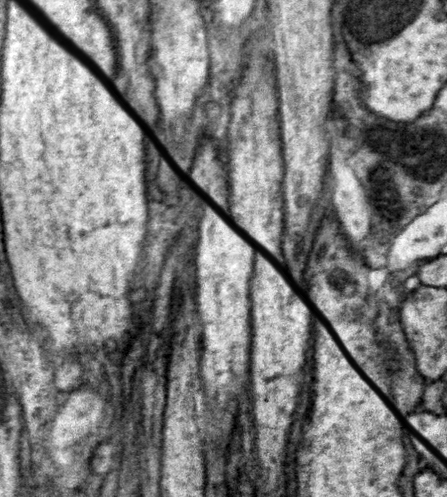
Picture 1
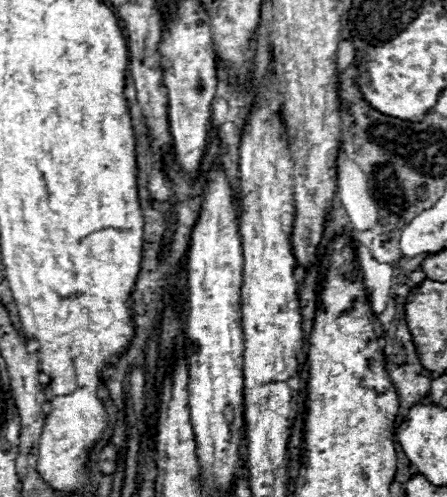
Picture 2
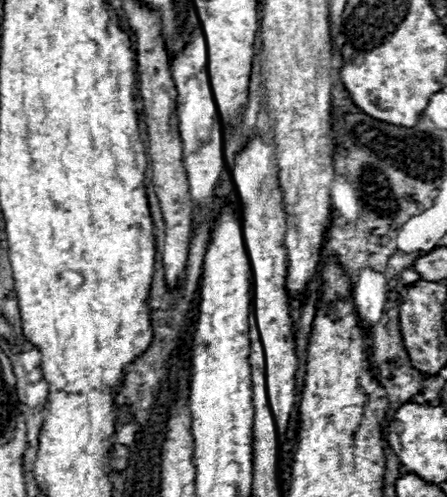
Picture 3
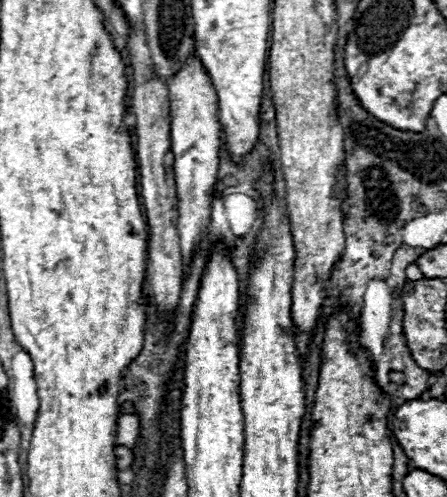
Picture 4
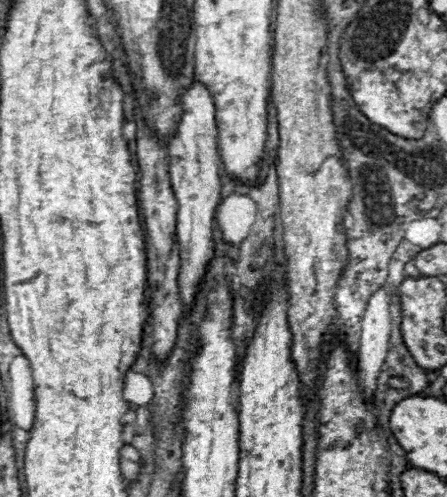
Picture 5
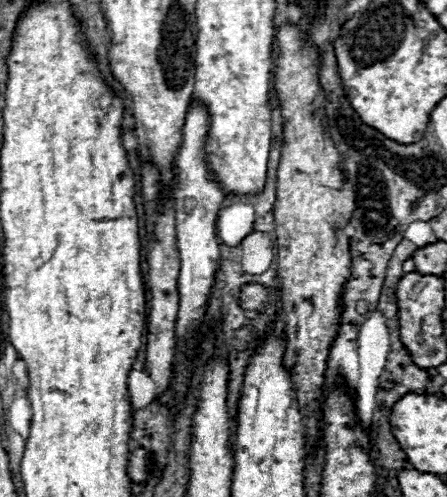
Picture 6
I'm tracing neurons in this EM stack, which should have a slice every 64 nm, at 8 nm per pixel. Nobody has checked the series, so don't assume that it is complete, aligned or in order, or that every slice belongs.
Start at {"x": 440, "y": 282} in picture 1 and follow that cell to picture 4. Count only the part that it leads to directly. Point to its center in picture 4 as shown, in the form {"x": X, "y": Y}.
{"x": 439, "y": 263}

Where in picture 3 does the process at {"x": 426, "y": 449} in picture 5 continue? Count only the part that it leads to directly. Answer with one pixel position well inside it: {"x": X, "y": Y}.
{"x": 424, "y": 437}

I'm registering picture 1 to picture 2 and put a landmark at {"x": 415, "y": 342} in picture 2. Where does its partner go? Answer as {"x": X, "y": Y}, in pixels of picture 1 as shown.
{"x": 409, "y": 347}

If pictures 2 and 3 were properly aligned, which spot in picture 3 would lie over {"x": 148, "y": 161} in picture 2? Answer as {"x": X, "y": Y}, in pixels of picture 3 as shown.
{"x": 156, "y": 160}

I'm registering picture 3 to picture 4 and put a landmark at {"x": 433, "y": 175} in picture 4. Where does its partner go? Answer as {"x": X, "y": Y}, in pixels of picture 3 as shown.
{"x": 427, "y": 176}

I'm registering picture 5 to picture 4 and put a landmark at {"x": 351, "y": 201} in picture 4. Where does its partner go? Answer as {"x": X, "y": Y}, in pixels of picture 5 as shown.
{"x": 351, "y": 201}

